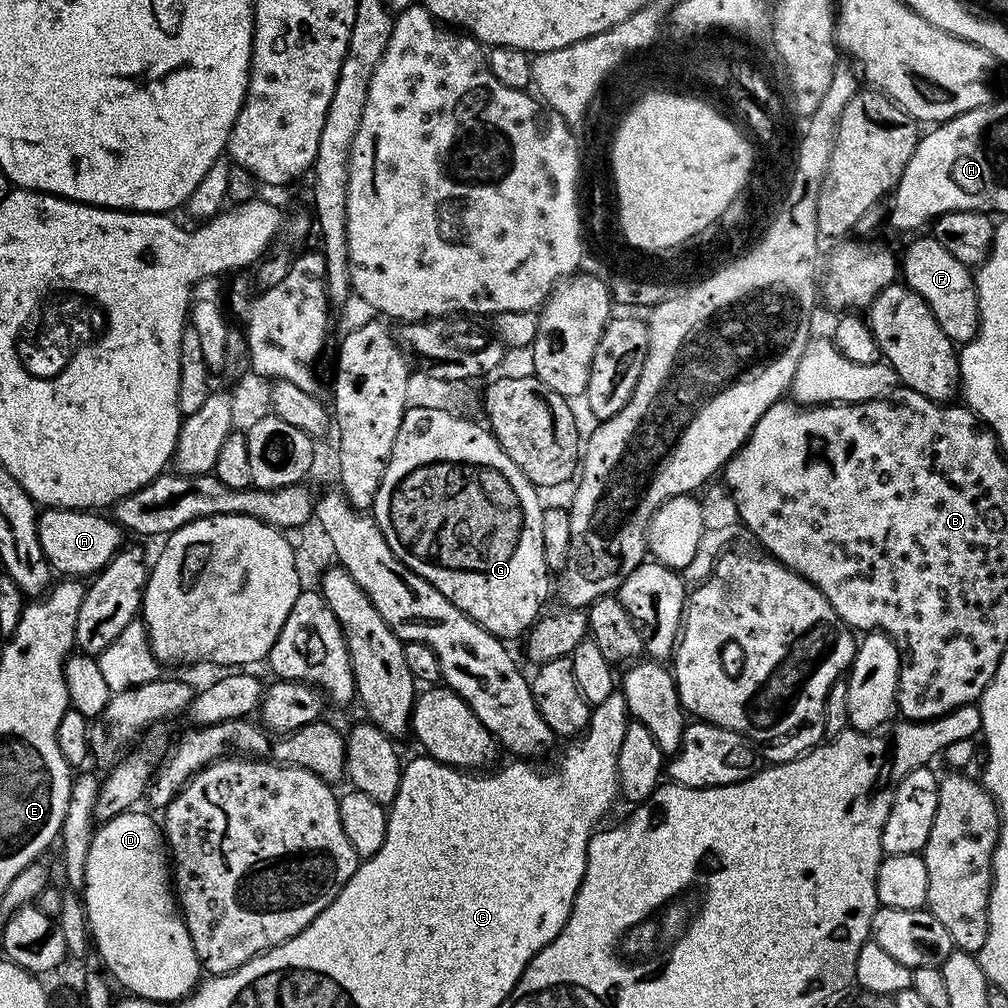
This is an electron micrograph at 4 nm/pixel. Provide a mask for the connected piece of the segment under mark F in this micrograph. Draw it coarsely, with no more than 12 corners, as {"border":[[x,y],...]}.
{"border":[[920,234],[902,280],[942,334],[976,337],[976,277],[942,242]]}

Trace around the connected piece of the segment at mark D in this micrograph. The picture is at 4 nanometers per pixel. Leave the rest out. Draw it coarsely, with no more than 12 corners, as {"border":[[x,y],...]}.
{"border":[[161,825],[95,829],[82,901],[111,979],[175,1002],[201,983]]}

